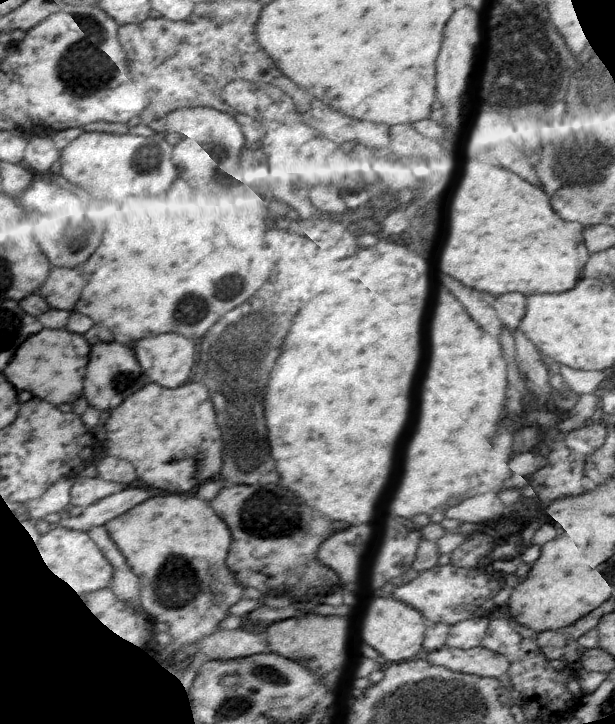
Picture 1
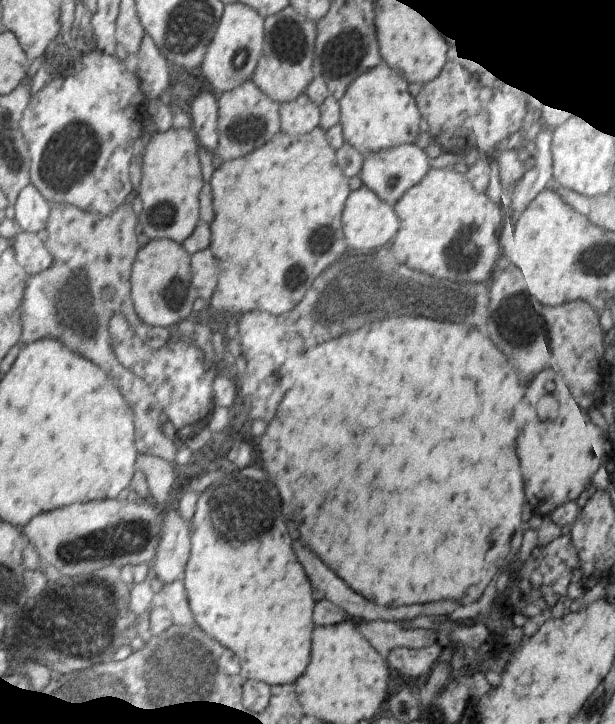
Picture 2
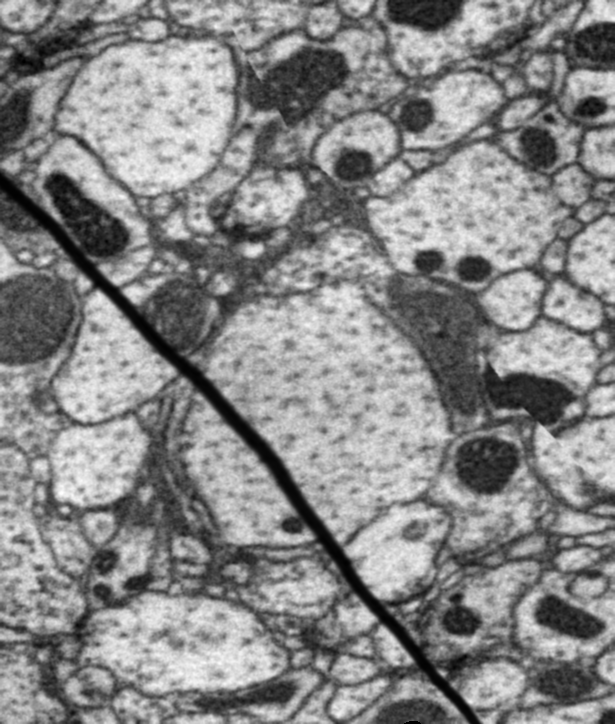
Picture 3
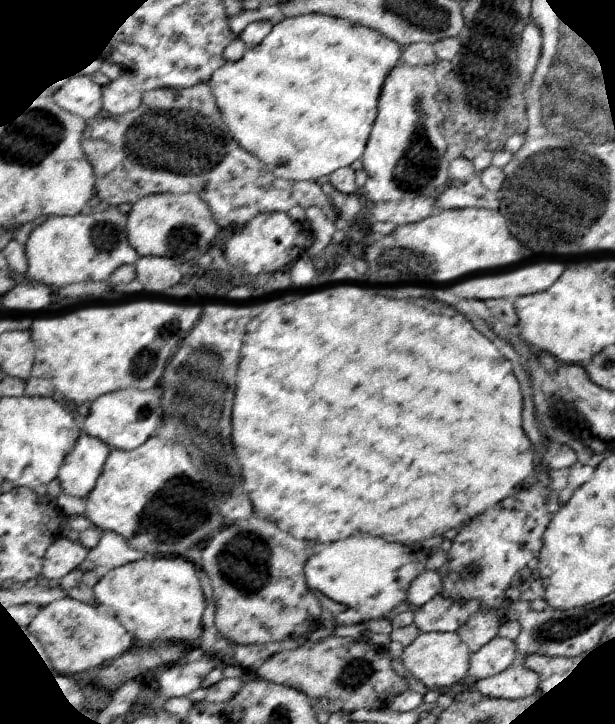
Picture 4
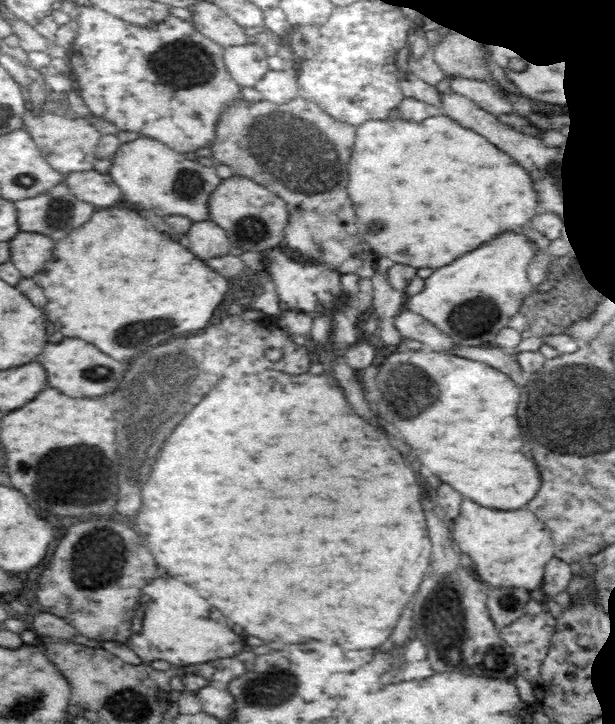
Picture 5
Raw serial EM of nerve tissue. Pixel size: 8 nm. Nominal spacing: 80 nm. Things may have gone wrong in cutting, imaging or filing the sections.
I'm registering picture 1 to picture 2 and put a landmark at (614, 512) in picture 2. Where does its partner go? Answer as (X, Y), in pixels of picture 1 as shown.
(412, 608)

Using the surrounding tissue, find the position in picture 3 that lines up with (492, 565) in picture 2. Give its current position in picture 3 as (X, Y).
(273, 536)

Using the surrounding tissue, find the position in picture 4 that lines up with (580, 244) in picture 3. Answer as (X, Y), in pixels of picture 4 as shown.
(42, 410)

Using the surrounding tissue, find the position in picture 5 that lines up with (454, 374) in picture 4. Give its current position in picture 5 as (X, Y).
(377, 525)

